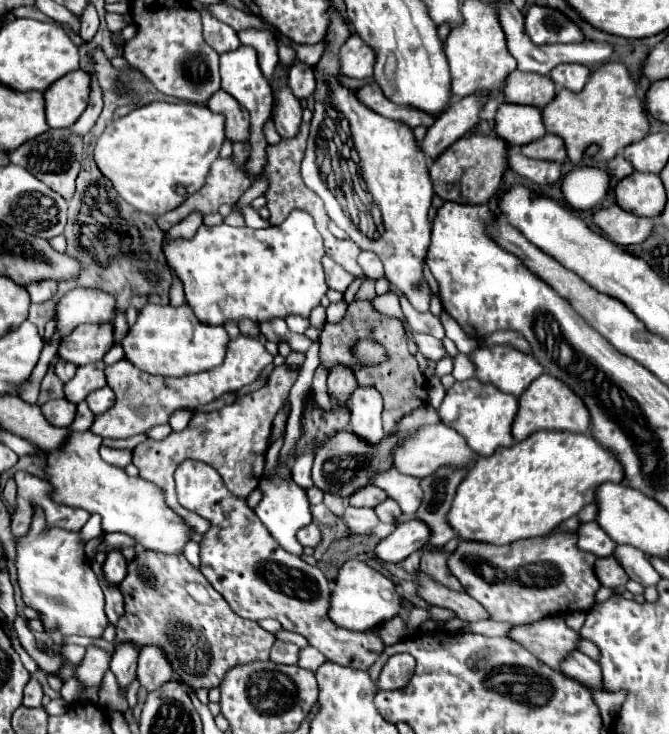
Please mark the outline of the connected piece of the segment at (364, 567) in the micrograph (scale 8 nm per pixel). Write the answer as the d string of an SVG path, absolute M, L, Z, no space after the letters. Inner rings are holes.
M350 560L340 568L330 602L330 618L338 626L344 626L348 630L372 630L398 616L402 608L404 600L400 594L396 594L396 584L366 562Z

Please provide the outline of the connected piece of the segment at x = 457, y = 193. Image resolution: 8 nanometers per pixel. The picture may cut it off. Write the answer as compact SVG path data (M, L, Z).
M464 136L448 146L434 162L430 164L430 178L434 192L442 200L452 200L458 204L486 204L498 188L502 174L506 170L506 144L498 136Z

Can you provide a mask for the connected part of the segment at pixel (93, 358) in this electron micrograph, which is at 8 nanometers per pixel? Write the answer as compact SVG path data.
M84 324L60 340L58 358L76 366L92 364L102 360L112 344L112 324Z

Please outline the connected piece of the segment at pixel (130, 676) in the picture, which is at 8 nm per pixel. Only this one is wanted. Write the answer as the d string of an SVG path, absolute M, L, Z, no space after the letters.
M122 642L116 644L114 654L112 654L112 664L110 670L116 674L118 684L122 686L122 690L126 690L126 686L134 680L136 676L136 662L138 662L140 650L136 644L132 642Z

